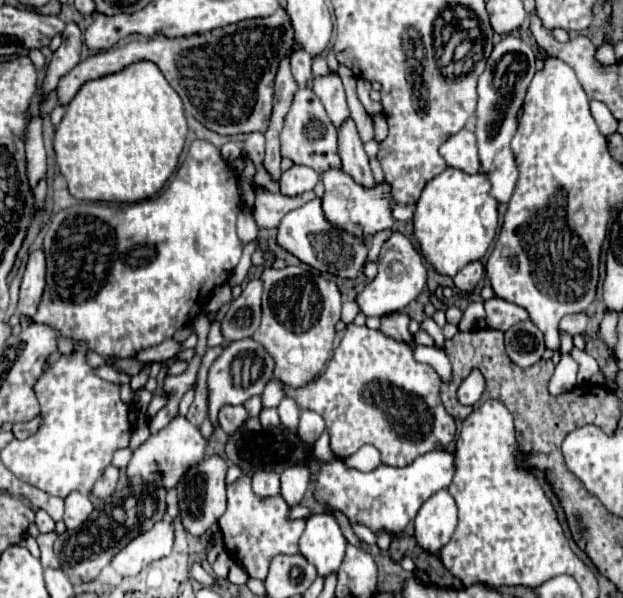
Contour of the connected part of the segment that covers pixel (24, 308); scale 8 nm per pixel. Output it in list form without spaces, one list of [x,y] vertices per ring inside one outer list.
[[[32,251],[22,285],[20,285],[20,301],[18,301],[18,311],[32,317],[38,309],[42,291],[44,291],[44,271],[46,271],[46,261],[42,251]]]

